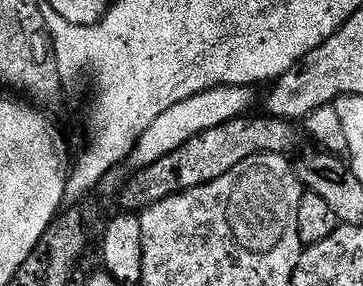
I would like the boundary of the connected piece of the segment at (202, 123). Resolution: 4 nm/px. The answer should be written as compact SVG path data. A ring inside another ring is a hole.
M217 86L196 96L188 96L188 100L180 100L180 104L172 104L168 112L156 116L156 120L148 124L144 136L140 136L130 153L129 165L134 165L135 171L143 170L148 164L156 164L156 160L168 156L168 152L176 152L176 148L188 144L192 136L200 136L200 132L208 128L220 128L220 124L228 120L249 115L253 111L250 109L254 106L254 93L253 86Z

